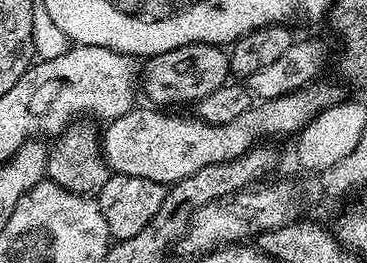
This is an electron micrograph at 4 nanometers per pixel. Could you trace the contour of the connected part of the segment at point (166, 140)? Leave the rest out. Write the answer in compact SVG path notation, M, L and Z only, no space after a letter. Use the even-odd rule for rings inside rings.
M311 83L306 86L305 89L297 89L294 93L286 93L282 97L277 97L271 101L258 101L254 103L250 109L244 111L242 115L237 115L236 119L231 122L224 123L223 125L210 125L206 121L195 119L193 116L187 115L187 117L168 117L167 112L159 111L154 107L146 107L150 109L141 109L141 107L135 107L128 110L124 115L120 115L120 119L109 122L101 130L100 133L100 152L102 154L102 160L105 161L107 167L111 169L114 173L119 173L120 175L136 175L136 179L152 179L156 183L160 183L164 186L175 185L180 179L184 179L188 175L196 175L196 171L200 171L200 167L208 167L212 163L222 163L224 161L231 161L236 159L240 155L244 155L249 149L253 149L255 145L265 142L267 139L274 139L270 137L290 137L293 138L295 135L302 132L302 128L309 123L312 118L318 113L323 113L328 107L338 104L339 101L343 100L344 93L342 93L343 86L338 85L317 85L318 83Z

